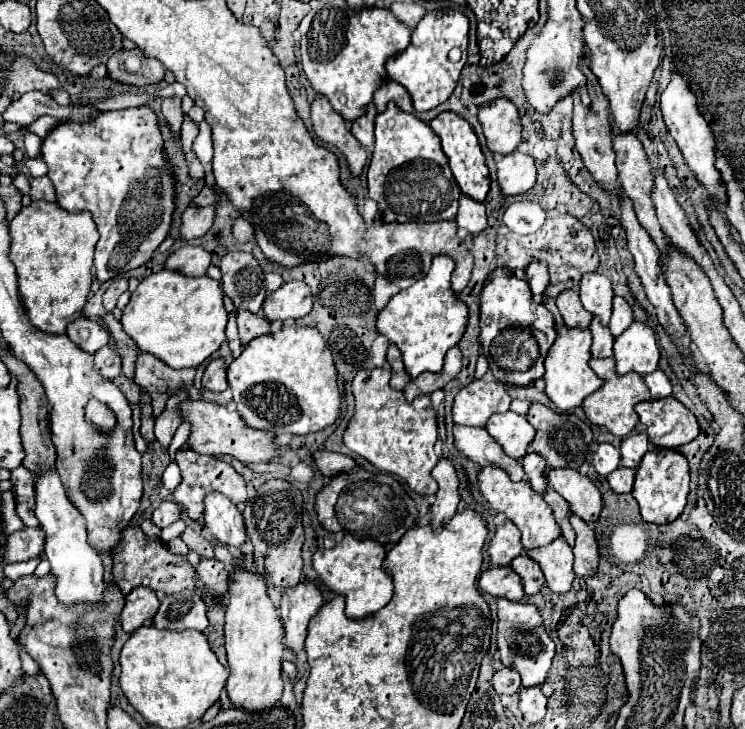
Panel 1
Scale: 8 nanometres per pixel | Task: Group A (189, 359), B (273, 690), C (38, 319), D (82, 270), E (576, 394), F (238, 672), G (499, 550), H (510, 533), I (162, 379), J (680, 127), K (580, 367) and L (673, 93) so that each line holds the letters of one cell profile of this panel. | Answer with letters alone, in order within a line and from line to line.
A
B F
C D
E K
G H
I
J L

